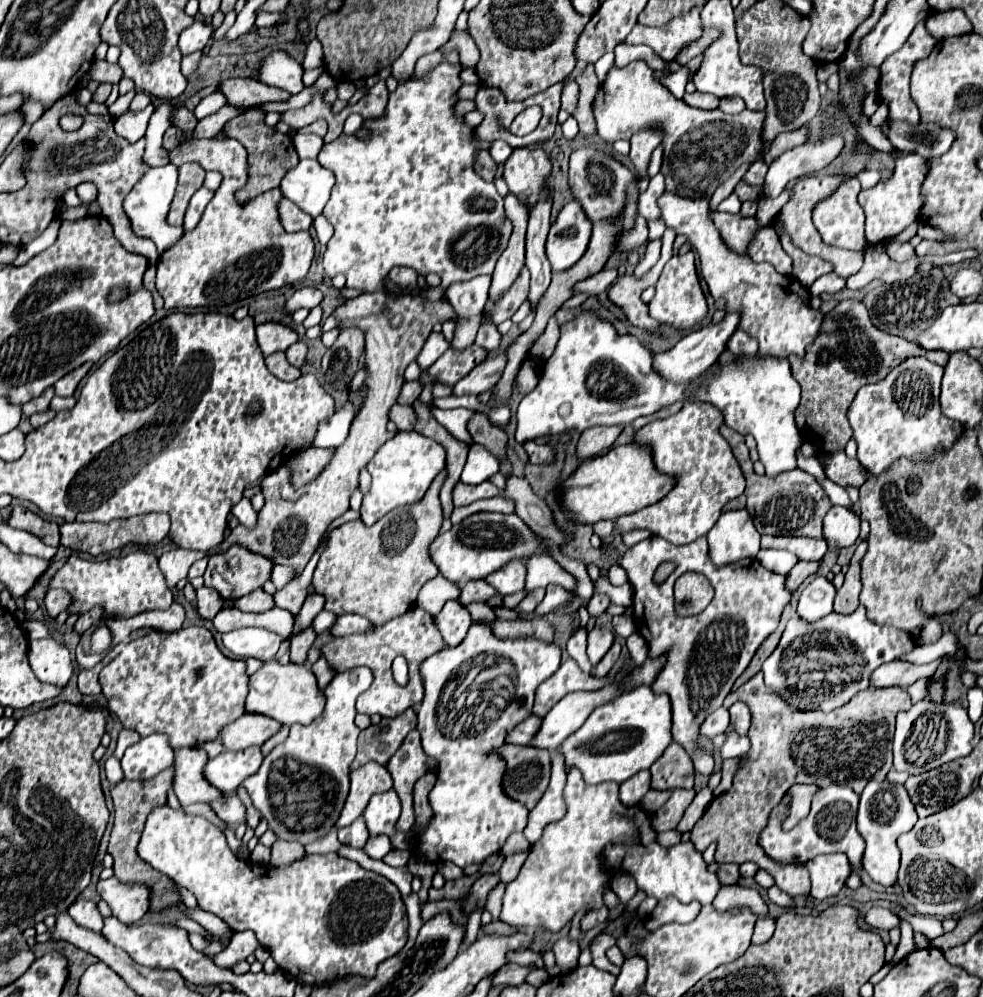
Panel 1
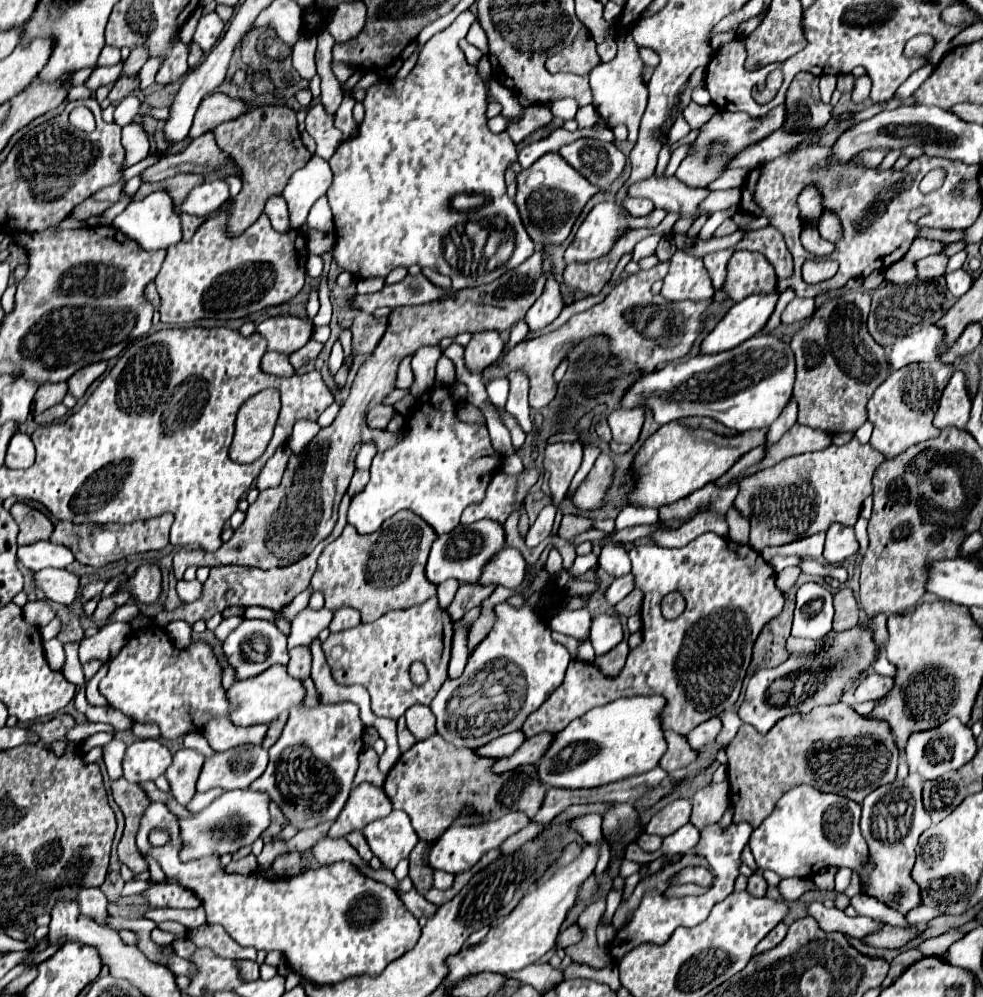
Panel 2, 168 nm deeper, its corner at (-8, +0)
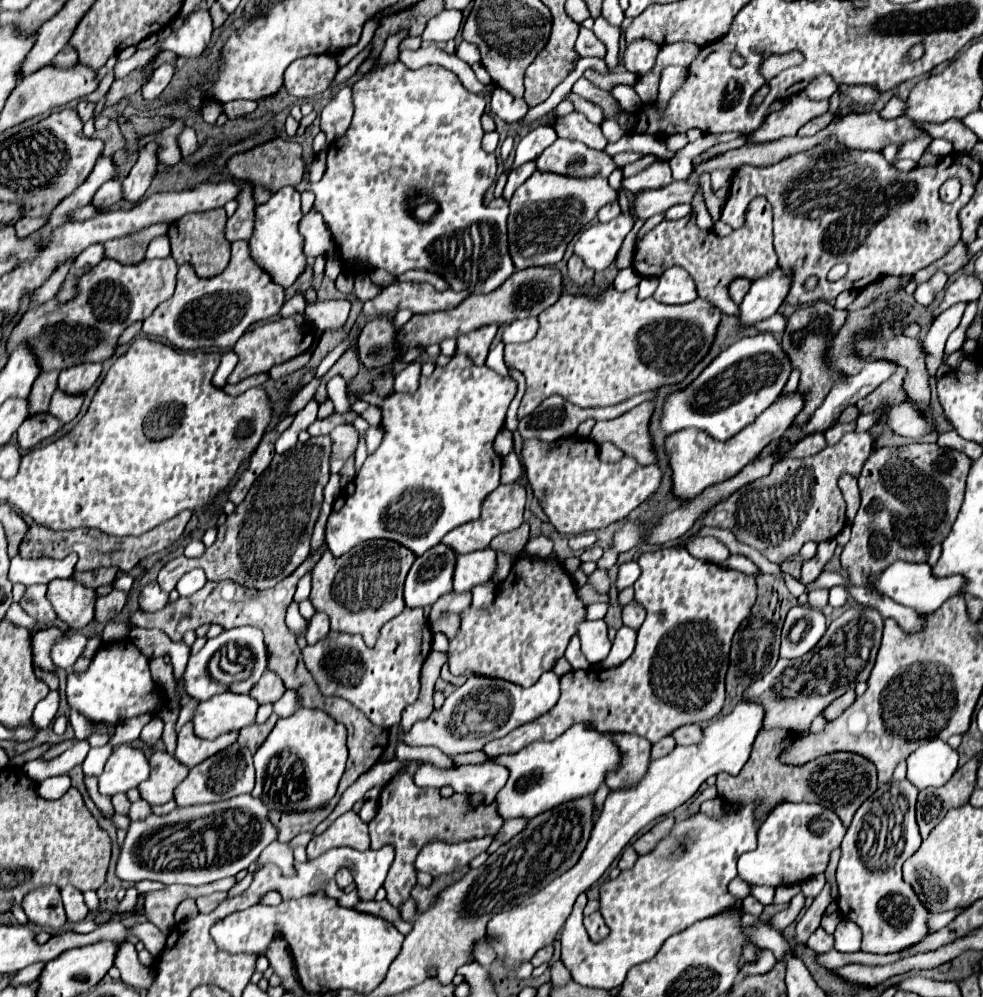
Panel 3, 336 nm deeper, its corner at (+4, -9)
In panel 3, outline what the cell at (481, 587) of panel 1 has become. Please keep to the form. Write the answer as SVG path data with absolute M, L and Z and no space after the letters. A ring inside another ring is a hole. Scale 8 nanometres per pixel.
M448 592L448 594L444 594L444 596L440 596L440 598L432 604L430 620L436 620L436 618L446 616L446 614L450 614L450 612L460 614L462 610L466 610L466 608L470 606L470 600L472 600L472 594L470 594L470 592L464 592L464 594Z

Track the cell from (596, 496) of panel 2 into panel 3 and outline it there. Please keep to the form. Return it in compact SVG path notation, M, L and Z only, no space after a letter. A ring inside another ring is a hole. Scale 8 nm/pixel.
M582 436L560 438L552 444L544 444L542 440L524 440L520 456L540 508L552 526L560 534L568 536L594 532L624 520L660 488L664 476L658 466L642 466L632 456L622 456L616 464L602 462L598 458L596 442Z

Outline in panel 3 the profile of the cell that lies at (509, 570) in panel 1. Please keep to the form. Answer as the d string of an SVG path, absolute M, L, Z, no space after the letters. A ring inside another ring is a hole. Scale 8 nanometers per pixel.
M492 548L468 552L456 558L454 572L454 590L468 592L472 586L484 584L492 578L496 568L496 552Z

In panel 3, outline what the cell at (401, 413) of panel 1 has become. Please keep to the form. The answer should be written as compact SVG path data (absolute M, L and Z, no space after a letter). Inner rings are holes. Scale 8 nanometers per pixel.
M340 424L330 432L330 436L332 436L330 468L332 468L332 474L338 474L340 468L344 466L344 462L348 460L348 456L358 446L358 432L352 424Z

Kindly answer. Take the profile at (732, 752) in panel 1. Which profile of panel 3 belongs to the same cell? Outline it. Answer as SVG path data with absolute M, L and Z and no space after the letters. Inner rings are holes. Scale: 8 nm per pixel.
M688 724L688 726L680 726L676 728L676 732L672 732L672 738L676 740L678 746L682 744L694 744L702 738L702 728L698 724Z

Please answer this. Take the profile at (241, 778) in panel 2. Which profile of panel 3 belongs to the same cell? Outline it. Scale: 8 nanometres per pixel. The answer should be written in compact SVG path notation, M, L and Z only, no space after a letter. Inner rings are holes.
M232 744L218 754L206 758L202 764L194 766L186 780L176 786L174 800L178 806L190 806L190 804L208 804L208 802L220 802L228 800L240 794L248 794L254 788L254 764L252 764L252 752L248 748L242 748L240 744Z

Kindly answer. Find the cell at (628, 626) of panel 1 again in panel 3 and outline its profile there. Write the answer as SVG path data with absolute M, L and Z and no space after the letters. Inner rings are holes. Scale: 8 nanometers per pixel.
M622 626L616 632L616 638L612 640L610 654L603 661L595 665L596 669L606 670L620 666L624 660L630 658L630 654L634 652L634 646L636 646L636 630L632 630L628 626Z

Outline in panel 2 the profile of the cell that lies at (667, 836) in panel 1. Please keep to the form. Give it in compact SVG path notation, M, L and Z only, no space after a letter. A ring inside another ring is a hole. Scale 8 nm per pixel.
M643 832L637 839L636 843L645 852L655 852L660 849L663 838L657 835L649 835Z

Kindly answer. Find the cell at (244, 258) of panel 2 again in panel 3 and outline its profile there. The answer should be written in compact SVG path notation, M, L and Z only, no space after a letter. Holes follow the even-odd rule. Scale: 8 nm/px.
M240 240L232 244L232 260L228 268L214 278L198 278L190 264L180 266L174 296L162 302L144 320L142 330L148 336L166 338L170 346L184 352L208 350L212 346L228 350L252 324L278 314L282 304L284 288L274 284L264 270L256 268L256 262L250 258L248 242Z

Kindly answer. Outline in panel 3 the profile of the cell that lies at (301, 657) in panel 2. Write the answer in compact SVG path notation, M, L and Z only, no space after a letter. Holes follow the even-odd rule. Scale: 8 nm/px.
M264 672L264 676L252 686L250 696L262 706L268 702L276 702L286 692L282 680L274 672Z

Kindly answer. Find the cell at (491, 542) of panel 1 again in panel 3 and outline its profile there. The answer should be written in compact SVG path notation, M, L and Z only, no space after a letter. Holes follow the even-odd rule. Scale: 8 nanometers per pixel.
M438 544L418 556L406 576L404 604L406 608L422 608L434 604L442 594L452 592L456 554L452 548Z

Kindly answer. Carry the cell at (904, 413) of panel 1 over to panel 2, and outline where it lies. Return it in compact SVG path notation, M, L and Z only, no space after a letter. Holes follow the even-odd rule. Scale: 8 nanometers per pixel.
M940 361L934 363L912 363L900 371L890 373L890 377L874 391L868 401L868 421L874 425L870 445L880 451L886 459L892 459L906 451L910 445L934 439L940 429L934 427L932 419L940 403L940 395L954 373L954 365Z

